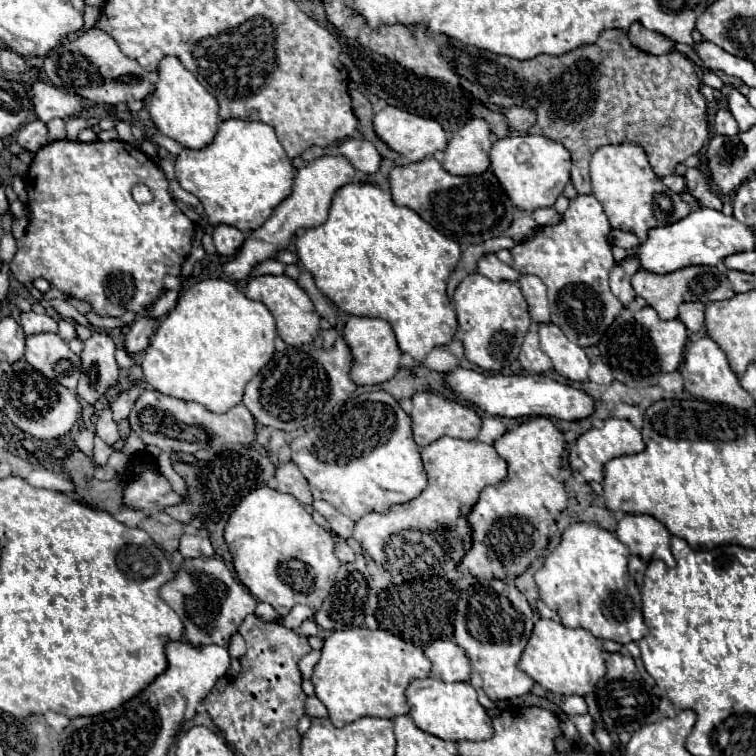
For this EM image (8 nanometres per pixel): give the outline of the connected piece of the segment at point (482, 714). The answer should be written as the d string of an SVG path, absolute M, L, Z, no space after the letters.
M437 678L413 680L407 688L407 702L409 702L409 716L413 722L427 734L433 734L441 740L487 740L493 736L491 718L487 716L485 708L477 702L477 692L469 682L455 682L447 684Z

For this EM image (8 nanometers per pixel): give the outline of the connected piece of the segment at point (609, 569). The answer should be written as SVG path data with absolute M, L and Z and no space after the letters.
M575 522L563 536L559 546L545 558L545 564L535 572L535 584L541 600L559 614L561 624L567 628L585 628L595 638L615 640L619 644L637 642L647 634L647 626L641 614L641 592L627 572L629 548L609 530L597 522Z

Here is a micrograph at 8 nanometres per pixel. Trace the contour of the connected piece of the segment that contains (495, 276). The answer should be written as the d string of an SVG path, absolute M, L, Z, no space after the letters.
M485 254L479 262L477 262L477 272L499 282L499 280L511 280L515 282L519 278L519 272L513 270L511 266L503 264L495 254Z

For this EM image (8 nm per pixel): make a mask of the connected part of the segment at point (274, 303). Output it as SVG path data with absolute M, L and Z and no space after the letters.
M255 276L249 280L249 284L245 288L245 296L251 300L263 302L271 310L271 314L277 322L277 334L283 338L285 344L291 344L291 346L309 344L319 334L319 314L315 312L313 302L305 294L305 290L293 278L289 278L289 276Z

